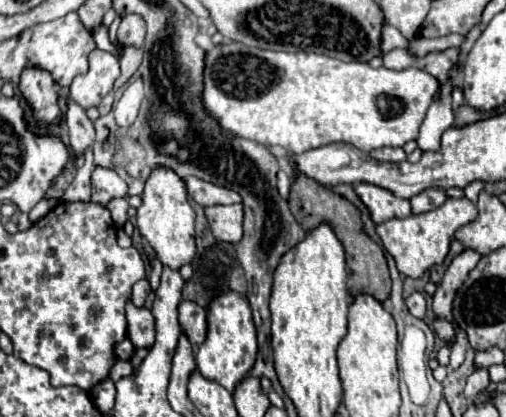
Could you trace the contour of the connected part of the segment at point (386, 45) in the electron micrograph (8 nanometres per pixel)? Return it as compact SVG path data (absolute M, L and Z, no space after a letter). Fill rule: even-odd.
M385 26L383 30L383 40L381 40L381 50L383 52L389 52L389 50L395 50L395 48L407 48L409 46L409 40L395 28L395 26Z

